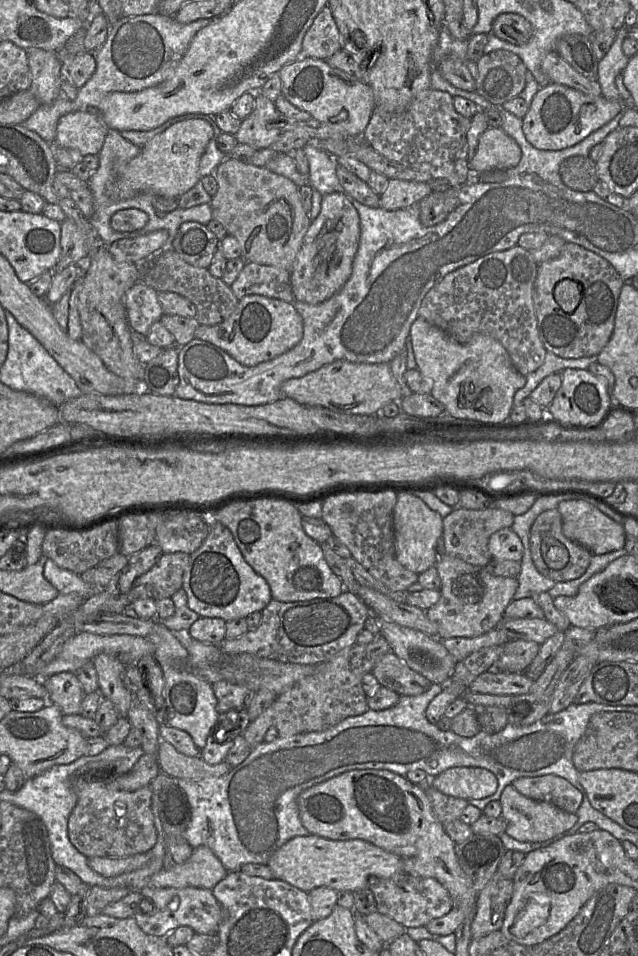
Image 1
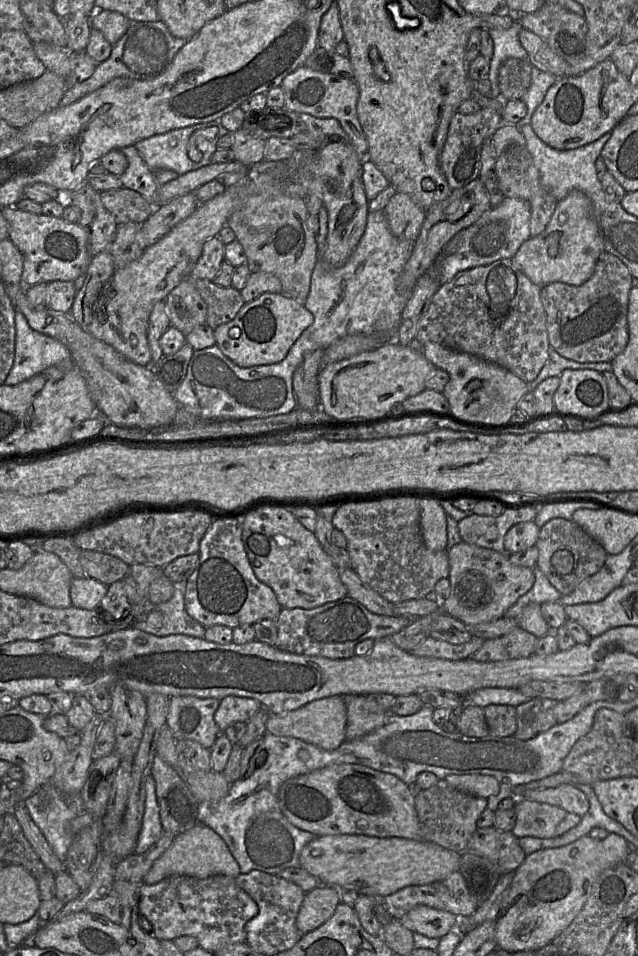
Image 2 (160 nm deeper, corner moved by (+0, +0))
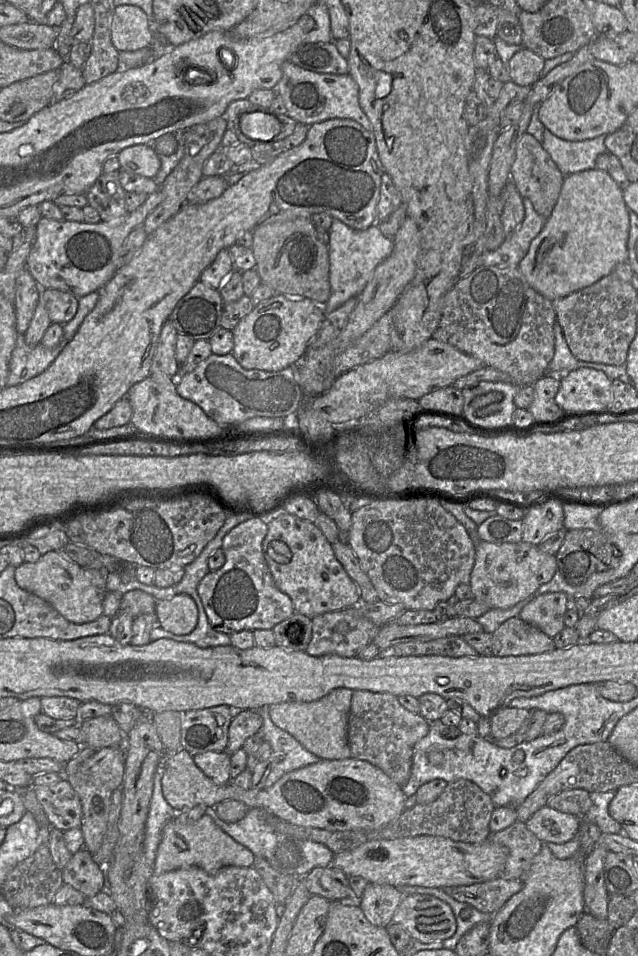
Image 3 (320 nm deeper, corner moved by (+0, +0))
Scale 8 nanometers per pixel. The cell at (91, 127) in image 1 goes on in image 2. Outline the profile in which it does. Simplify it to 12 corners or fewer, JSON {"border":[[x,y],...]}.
{"border":[[134,146],[119,150],[128,161],[123,188],[154,201],[157,183]]}

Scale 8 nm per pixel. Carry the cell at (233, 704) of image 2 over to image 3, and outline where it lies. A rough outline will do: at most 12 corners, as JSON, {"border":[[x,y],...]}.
{"border":[[234,710],[224,752],[231,756],[257,734],[257,710]]}

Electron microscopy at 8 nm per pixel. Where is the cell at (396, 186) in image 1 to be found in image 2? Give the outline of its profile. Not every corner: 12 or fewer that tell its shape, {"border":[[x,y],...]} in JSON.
{"border":[[396,192],[383,210],[394,236],[415,243],[425,211]]}

